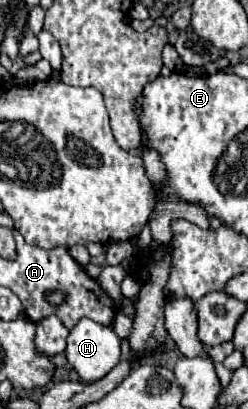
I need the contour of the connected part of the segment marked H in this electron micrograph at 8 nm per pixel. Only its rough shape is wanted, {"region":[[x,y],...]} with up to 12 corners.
{"region":[[81,318],[65,356],[83,382],[97,382],[121,360],[113,328]]}

